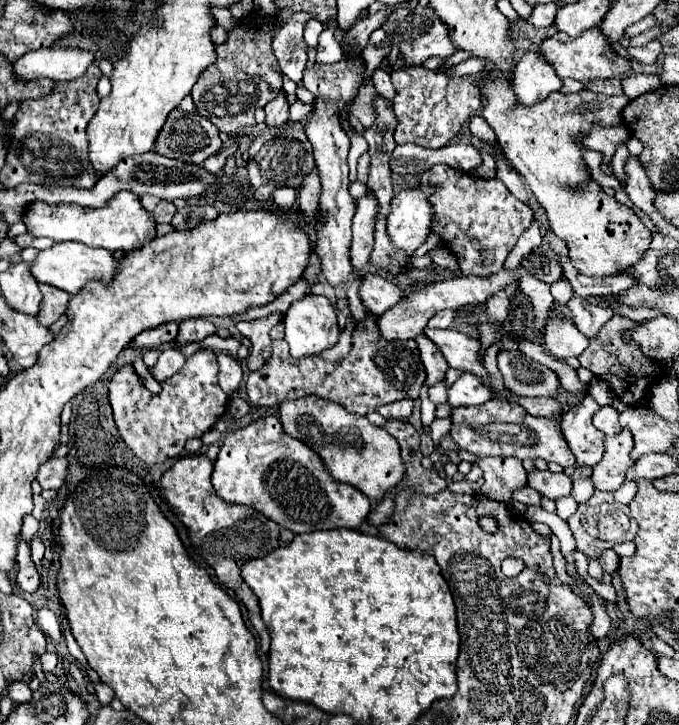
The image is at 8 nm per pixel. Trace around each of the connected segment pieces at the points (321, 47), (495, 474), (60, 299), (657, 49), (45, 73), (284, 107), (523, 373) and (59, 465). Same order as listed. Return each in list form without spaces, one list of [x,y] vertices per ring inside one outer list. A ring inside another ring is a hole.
[[[330,20],[326,22],[326,30],[320,34],[318,42],[318,54],[316,54],[316,64],[334,64],[342,60],[342,48],[334,38],[336,22]]]
[[[480,458],[478,466],[484,470],[482,494],[498,502],[508,502],[512,492],[528,482],[528,474],[518,458]]]
[[[40,286],[42,304],[38,312],[38,322],[42,326],[52,326],[64,312],[70,300],[70,294],[62,294],[62,290],[54,290],[54,286]]]
[[[658,40],[646,44],[646,46],[640,46],[640,48],[626,48],[628,50],[628,56],[632,60],[638,60],[642,64],[656,64],[656,60],[660,58],[662,54],[662,46]]]
[[[52,48],[24,54],[18,62],[12,64],[12,72],[14,78],[22,82],[32,82],[38,78],[50,78],[54,82],[76,80],[92,62],[94,54],[86,54],[84,50]]]
[[[282,92],[274,102],[268,102],[264,106],[266,112],[266,124],[268,126],[282,126],[288,122],[288,100],[286,94]]]
[[[504,350],[498,354],[498,368],[508,392],[518,396],[554,396],[558,394],[558,376],[546,366],[526,358],[522,352]]]
[[[50,458],[40,466],[40,470],[36,474],[36,480],[44,490],[56,490],[64,484],[66,470],[68,470],[68,460],[66,458]]]

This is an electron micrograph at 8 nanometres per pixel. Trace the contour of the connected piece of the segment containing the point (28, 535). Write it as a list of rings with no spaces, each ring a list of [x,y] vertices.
[[[26,516],[24,518],[24,526],[22,526],[22,538],[30,544],[30,540],[32,540],[32,536],[36,534],[36,530],[38,530],[38,520],[34,518],[34,516]]]

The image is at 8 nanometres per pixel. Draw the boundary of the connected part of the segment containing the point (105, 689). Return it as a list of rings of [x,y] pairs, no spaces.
[[[98,682],[94,688],[96,688],[96,696],[98,696],[100,704],[102,704],[102,706],[110,706],[110,702],[112,702],[112,698],[114,698],[112,688],[110,688],[108,684],[102,684],[102,682]]]

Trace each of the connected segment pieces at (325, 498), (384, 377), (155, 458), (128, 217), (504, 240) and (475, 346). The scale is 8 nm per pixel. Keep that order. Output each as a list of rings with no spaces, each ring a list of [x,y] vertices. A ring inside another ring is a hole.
[[[266,416],[260,420],[254,420],[252,424],[238,428],[224,436],[224,444],[220,448],[220,454],[214,462],[214,474],[212,484],[216,494],[230,502],[230,504],[246,504],[268,516],[270,520],[278,522],[282,528],[292,530],[294,534],[302,532],[316,532],[316,530],[332,530],[332,528],[358,528],[366,516],[370,514],[370,500],[356,490],[350,484],[336,482],[328,468],[324,466],[322,458],[302,444],[300,440],[294,440],[282,430],[282,424],[276,416]]]
[[[370,314],[370,318],[366,318],[366,326],[362,326],[362,330],[354,330],[352,350],[338,364],[328,362],[322,356],[302,358],[294,362],[294,358],[290,358],[288,354],[286,340],[274,340],[272,356],[266,366],[256,372],[250,372],[246,380],[248,400],[254,406],[278,406],[278,402],[282,400],[296,400],[302,396],[316,394],[332,402],[344,404],[346,410],[360,416],[374,412],[376,406],[390,404],[402,398],[416,400],[426,378],[418,346],[414,340],[380,338],[376,318],[378,316]]]
[[[198,350],[192,354],[184,368],[166,378],[156,398],[144,384],[132,365],[120,366],[108,384],[108,400],[112,406],[114,422],[124,444],[146,464],[158,464],[182,454],[186,440],[202,438],[226,412],[228,396],[218,386],[218,362],[212,350]]]
[[[118,192],[102,208],[82,208],[74,204],[50,206],[46,202],[32,202],[26,206],[22,222],[26,224],[26,232],[34,238],[44,236],[56,242],[74,240],[74,242],[82,242],[92,248],[104,248],[110,252],[138,250],[146,242],[150,242],[156,232],[152,214],[146,212],[140,204],[140,198],[130,192]]]
[[[446,164],[432,166],[420,180],[436,184],[436,192],[430,198],[434,206],[432,232],[440,234],[444,246],[458,258],[462,276],[488,278],[500,272],[518,236],[530,226],[534,218],[532,208],[514,198],[498,178],[476,178]]]
[[[426,326],[422,334],[426,334],[440,348],[440,352],[444,354],[444,358],[448,360],[448,364],[452,368],[462,368],[462,370],[468,370],[468,372],[480,376],[482,382],[490,388],[488,372],[486,372],[484,364],[478,362],[478,350],[480,350],[478,340],[474,340],[462,332],[456,332],[454,328],[438,330],[438,328]]]

